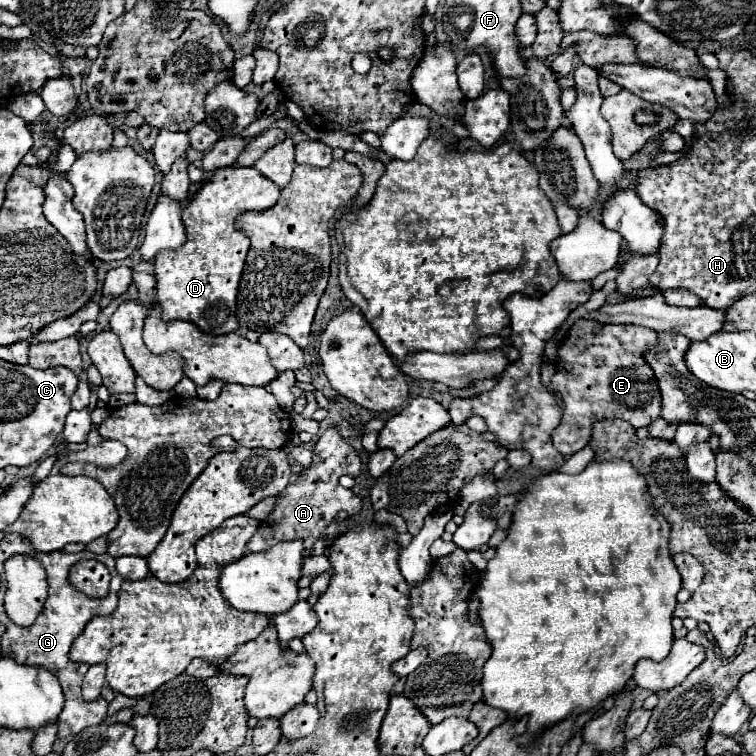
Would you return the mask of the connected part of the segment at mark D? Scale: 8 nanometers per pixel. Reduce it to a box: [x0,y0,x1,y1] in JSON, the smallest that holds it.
[155,167,279,335]

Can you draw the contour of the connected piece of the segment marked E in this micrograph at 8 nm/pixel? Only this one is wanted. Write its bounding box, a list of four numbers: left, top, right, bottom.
[549,319,661,455]

